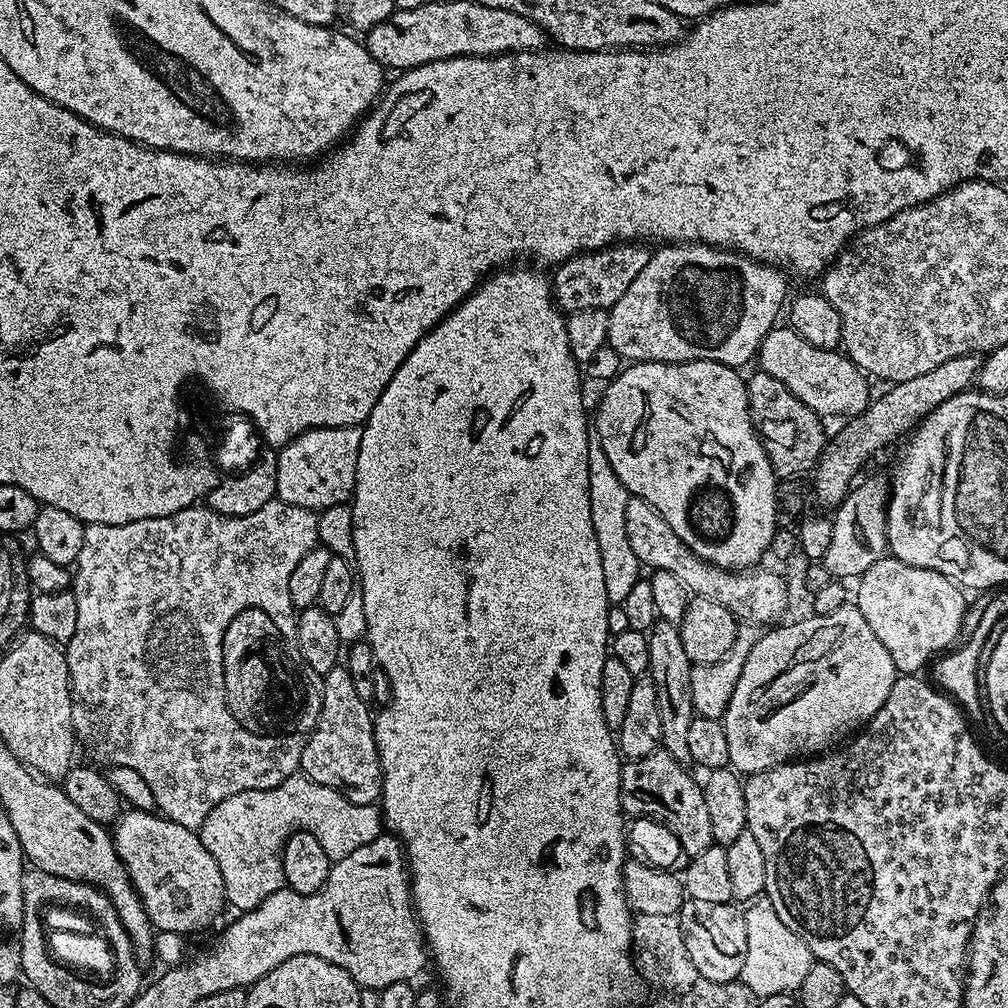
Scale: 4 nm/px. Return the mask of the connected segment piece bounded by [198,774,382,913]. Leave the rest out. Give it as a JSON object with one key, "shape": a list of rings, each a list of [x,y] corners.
{"shape":[[[303,774],[290,776],[278,787],[265,792],[243,792],[218,802],[218,806],[214,806],[214,810],[210,810],[202,822],[198,835],[202,846],[206,846],[214,862],[218,862],[218,870],[222,870],[224,897],[231,907],[232,904],[236,907],[237,913],[249,912],[262,906],[270,894],[285,887],[282,866],[284,847],[296,832],[314,834],[314,838],[322,842],[322,850],[326,850],[328,859],[335,862],[346,858],[346,854],[354,854],[358,846],[366,846],[366,842],[374,842],[374,838],[382,834],[382,812],[376,804],[352,804],[342,794],[338,794],[338,790],[322,786]]]}

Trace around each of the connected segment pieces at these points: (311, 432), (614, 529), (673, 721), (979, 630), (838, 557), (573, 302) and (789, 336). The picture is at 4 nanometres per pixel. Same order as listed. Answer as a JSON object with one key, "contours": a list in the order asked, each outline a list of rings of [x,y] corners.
{"contours":[[[[359,427],[354,428],[309,428],[298,438],[294,438],[276,456],[276,496],[290,506],[309,508],[321,513],[325,508],[348,504],[356,490],[358,474],[358,450],[362,446]]],[[[588,437],[588,469],[590,470],[590,522],[594,522],[594,538],[598,538],[598,554],[602,554],[602,578],[606,581],[609,605],[623,605],[624,599],[634,584],[642,578],[642,565],[638,554],[630,547],[630,537],[626,535],[626,502],[630,494],[626,486],[614,474],[606,450],[602,450],[600,437]]],[[[657,619],[651,631],[647,633],[650,646],[650,666],[647,675],[658,690],[658,714],[662,717],[663,751],[670,753],[679,764],[692,764],[689,749],[690,722],[697,716],[694,702],[691,700],[691,672],[693,664],[686,658],[686,649],[682,647],[680,629],[677,625]]],[[[992,600],[988,604],[988,609],[981,614],[980,621],[976,624],[976,629],[974,629],[972,633],[970,633],[971,631],[967,633],[967,636],[969,635],[968,641],[966,641],[966,636],[963,643],[943,653],[943,655],[931,665],[931,668],[933,667],[933,677],[931,676],[931,679],[934,681],[935,687],[955,700],[957,705],[962,709],[965,717],[967,717],[973,725],[989,723],[990,720],[988,689],[984,687],[984,683],[986,682],[986,670],[988,669],[986,661],[996,637],[1001,636],[1004,631],[1006,631],[1004,612],[1000,609],[999,602]]],[[[864,480],[853,487],[841,504],[835,505],[836,517],[831,517],[830,546],[822,563],[833,578],[859,578],[888,552],[888,502],[890,488],[880,480]]],[[[617,242],[607,248],[598,248],[594,252],[581,252],[578,256],[571,256],[569,260],[564,261],[555,269],[556,273],[551,273],[550,283],[552,286],[552,298],[556,302],[556,307],[565,314],[571,314],[578,310],[594,310],[595,308],[610,309],[614,306],[614,302],[618,302],[618,298],[622,298],[622,294],[626,294],[626,290],[630,286],[630,282],[634,282],[634,278],[638,278],[642,266],[646,266],[650,255],[649,249],[640,248],[636,242]]],[[[777,326],[766,334],[760,344],[758,353],[759,371],[770,374],[770,378],[778,378],[794,398],[802,398],[810,410],[814,410],[821,418],[828,416],[844,416],[851,418],[862,414],[869,406],[869,377],[843,351],[818,350],[818,346],[810,346],[802,334],[798,334],[787,326]]]]}

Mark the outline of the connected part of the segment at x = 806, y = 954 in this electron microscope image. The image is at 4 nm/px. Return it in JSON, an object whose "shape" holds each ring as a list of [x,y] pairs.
{"shape":[[[757,898],[747,905],[746,918],[746,962],[740,971],[740,980],[750,988],[756,997],[783,992],[795,993],[806,979],[806,973],[814,963],[810,946],[778,918],[778,910],[767,898]]]}

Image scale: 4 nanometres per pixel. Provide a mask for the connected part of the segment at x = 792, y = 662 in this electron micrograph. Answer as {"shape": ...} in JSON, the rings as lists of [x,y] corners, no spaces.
{"shape":[[[854,606],[834,610],[829,616],[816,616],[814,622],[816,628],[773,627],[750,650],[722,717],[726,742],[730,745],[730,765],[737,773],[761,772],[775,764],[835,749],[882,710],[882,702],[886,702],[898,673],[890,654],[886,654],[886,646],[870,630],[870,622]]]}

